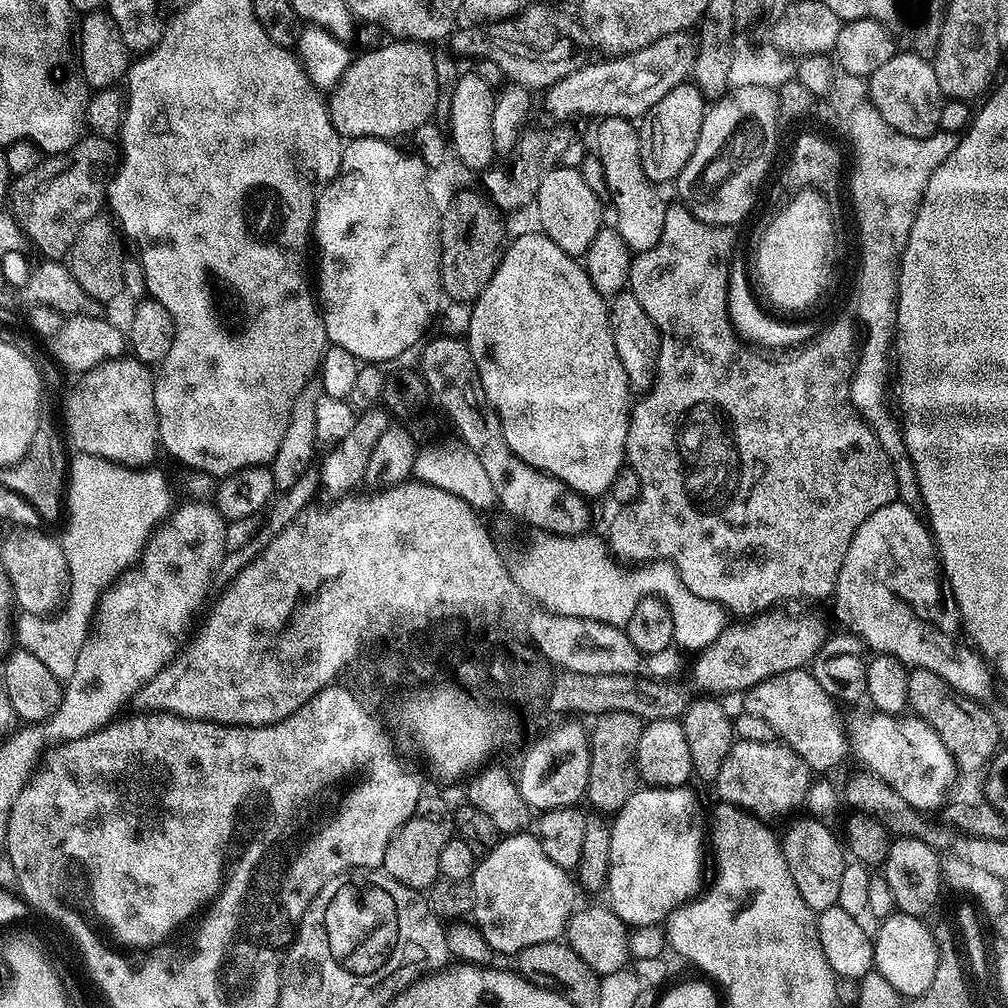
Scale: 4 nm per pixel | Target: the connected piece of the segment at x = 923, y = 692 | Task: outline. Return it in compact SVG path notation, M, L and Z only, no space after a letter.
M914 668L909 671L908 708L929 724L938 734L938 738L942 738L942 746L946 746L946 750L950 750L957 769L961 773L976 771L979 773L981 770L987 769L989 760L996 755L1001 747L1000 727L996 724L995 715L991 711L988 713L984 709L987 707L981 701L971 700L968 696L962 695L958 690L954 690L954 686L950 686L945 680L938 678L938 674L930 674L930 670Z

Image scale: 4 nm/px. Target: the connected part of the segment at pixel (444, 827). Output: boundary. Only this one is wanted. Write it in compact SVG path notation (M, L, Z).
M421 795L418 806L414 806L414 814L390 838L386 846L382 871L394 882L402 882L402 886L410 886L417 890L427 890L441 879L438 870L438 858L446 842L454 839L456 818L453 805L448 805L440 796Z

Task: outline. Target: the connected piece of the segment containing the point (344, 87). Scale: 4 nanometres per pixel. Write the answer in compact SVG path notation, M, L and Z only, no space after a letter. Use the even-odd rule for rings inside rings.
M393 39L392 44L384 44L381 48L372 48L369 52L357 55L348 65L344 77L327 97L328 113L332 125L344 138L373 136L379 140L395 141L395 136L407 137L415 132L418 126L429 123L437 115L439 84L435 73L433 49L419 40Z

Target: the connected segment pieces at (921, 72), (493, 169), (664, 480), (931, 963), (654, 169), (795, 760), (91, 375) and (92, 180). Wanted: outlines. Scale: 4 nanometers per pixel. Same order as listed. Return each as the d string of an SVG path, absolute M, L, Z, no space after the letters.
M900 50L886 66L878 66L872 79L873 96L884 116L907 136L932 136L940 127L940 115L946 98L934 78L931 63L911 50Z
M552 126L548 130L536 129L534 132L525 131L520 139L514 145L516 153L512 156L509 164L493 163L491 166L483 169L484 188L482 192L485 197L501 213L516 212L519 208L524 208L533 203L536 198L536 191L540 185L540 179L548 173L551 168L557 167L562 158L562 150L570 146L574 138L574 132L568 126Z
M676 202L666 210L666 226L662 226L662 238L658 238L658 246L654 246L645 252L637 252L632 257L632 265L630 266L630 274L628 275L628 288L634 294L634 298L638 298L638 302L642 302L642 310L646 310L646 314L650 314L650 318L654 322L654 326L660 332L660 349L658 350L658 358L656 359L656 374L652 378L650 387L643 393L644 396L640 401L633 403L630 408L628 417L628 433L626 434L626 457L627 467L634 470L634 474L638 474L638 478L642 478L642 490L640 496L633 504L623 505L619 509L620 512L612 520L612 525L606 531L606 543L610 549L611 555L617 561L622 560L638 560L634 562L655 562L658 560L666 560L669 564L673 564L676 573L680 576L680 580L694 594L698 594L698 598L706 598L710 602L719 604L725 613L734 615L736 618L755 618L761 614L767 613L775 604L780 604L783 600L824 600L836 591L836 583L838 582L838 570L842 570L842 558L846 558L846 550L850 550L850 538L854 538L854 534L858 530L858 526L862 526L862 522L866 522L866 518L870 518L870 514L874 514L874 510L878 510L887 504L897 503L896 479L894 478L894 466L892 460L889 459L885 451L882 450L876 432L864 420L852 415L852 410L848 406L847 394L851 388L851 351L852 338L851 332L845 324L834 327L831 331L824 332L819 340L814 344L804 342L804 354L794 360L794 364L771 363L763 361L761 355L757 353L757 347L751 343L747 343L741 339L739 333L732 328L730 314L727 312L727 286L729 265L733 261L733 255L738 248L738 234L731 233L721 224L707 224L698 218L694 218L694 214L690 214L690 210L685 208L683 204Z
M897 911L879 921L880 929L874 932L874 968L875 971L882 974L882 978L887 980L894 986L894 990L898 990L901 997L911 998L921 996L926 990L930 990L930 982L934 982L934 974L938 970L938 962L940 960L940 947L936 944L936 937L933 929L924 925L925 921L918 916L907 916L902 911Z
M685 82L674 86L666 98L644 113L638 124L642 170L646 170L646 178L650 178L653 184L664 186L667 180L668 183L675 182L680 177L686 162L690 162L690 154L694 154L694 146L698 146L698 134L702 130L705 111L704 93L695 83Z
M736 740L722 761L714 788L723 803L733 804L765 822L772 822L775 816L784 816L803 805L811 781L812 770L805 760L780 741L764 743Z
M121 358L91 368L79 380L80 389L70 393L64 404L64 424L75 451L113 460L126 468L149 467L160 448L153 373L140 360Z
M88 134L70 150L49 155L38 170L30 170L30 174L13 179L10 215L27 243L29 240L41 252L41 257L63 261L74 246L78 230L90 219L101 215L113 164L113 141L106 136Z

